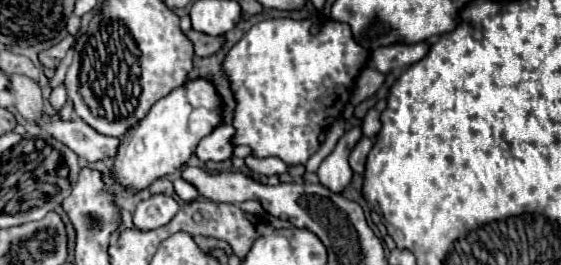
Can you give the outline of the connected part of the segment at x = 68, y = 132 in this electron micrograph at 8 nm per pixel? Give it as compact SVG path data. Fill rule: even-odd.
M46 115L40 121L40 127L48 131L54 139L68 145L80 159L86 161L104 161L112 159L118 151L118 139L116 137L102 137L100 133L94 133L90 125L84 121L62 121L58 115L50 117Z

